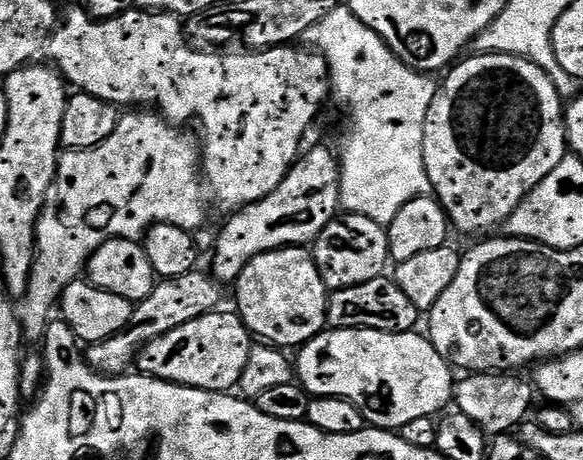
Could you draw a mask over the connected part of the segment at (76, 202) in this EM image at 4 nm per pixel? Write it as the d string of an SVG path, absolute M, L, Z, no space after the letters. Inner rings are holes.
M127 112L122 115L117 124L117 128L113 132L113 136L109 136L109 140L105 140L101 144L97 144L93 148L88 150L69 150L66 151L59 159L59 169L55 175L55 184L53 187L53 196L48 197L47 205L43 207L43 216L39 219L39 229L37 231L37 253L35 255L35 267L31 269L31 283L27 286L27 293L25 295L25 302L28 302L31 305L31 318L35 322L40 322L40 324L46 323L48 321L49 315L47 315L47 306L54 307L58 303L59 299L63 297L63 290L69 288L69 284L73 281L76 281L86 271L88 262L91 261L91 257L94 256L97 251L99 251L103 245L109 240L114 238L129 238L132 240L139 240L146 235L147 231L151 229L152 226L160 226L161 224L173 224L177 228L185 228L186 230L195 232L198 231L198 226L202 224L203 221L207 218L207 206L203 203L203 190L205 194L205 186L201 181L201 146L197 141L196 135L194 133L186 134L188 131L186 129L180 128L167 121L162 114L158 112Z

